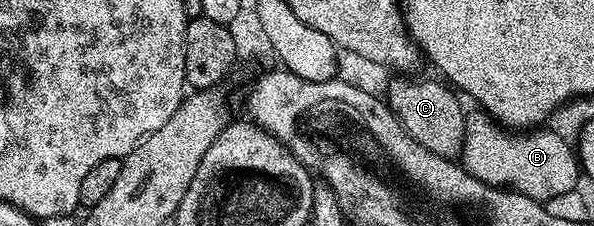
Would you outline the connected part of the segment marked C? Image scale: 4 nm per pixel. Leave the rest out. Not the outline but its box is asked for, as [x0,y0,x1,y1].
[386,75,468,158]

